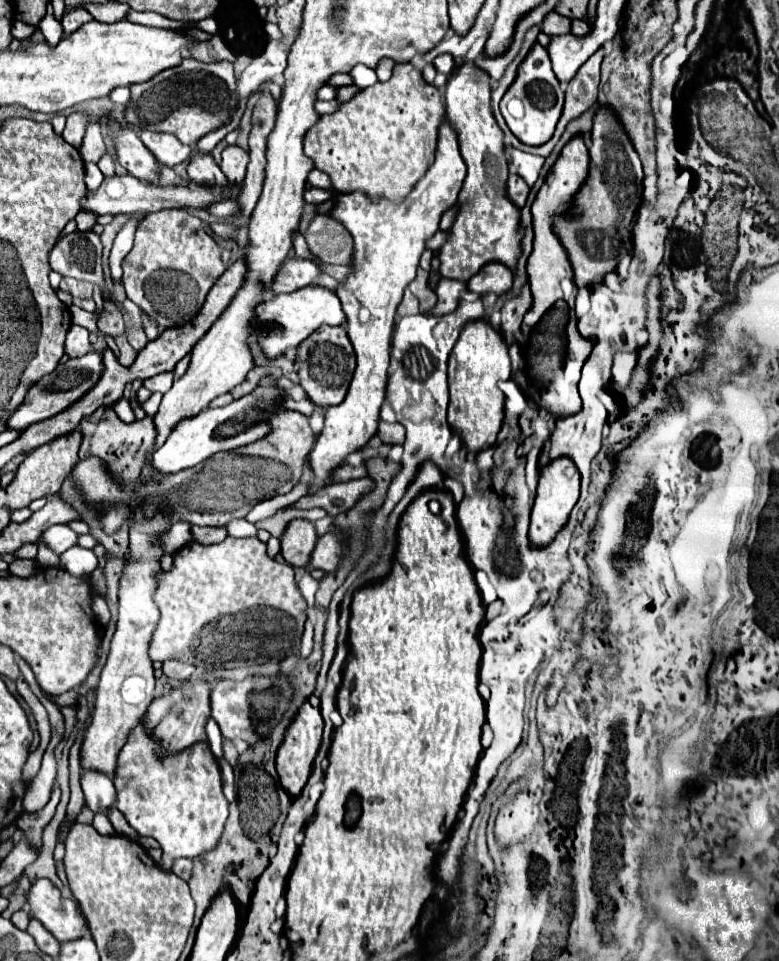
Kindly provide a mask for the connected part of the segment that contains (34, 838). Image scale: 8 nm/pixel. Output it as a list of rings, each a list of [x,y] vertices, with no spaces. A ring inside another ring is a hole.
[[[55,781],[49,803],[47,803],[41,811],[23,813],[23,815],[17,819],[17,827],[21,829],[23,839],[25,839],[37,853],[41,851],[41,833],[43,833],[43,827],[53,819],[55,807],[57,807],[59,799],[61,799],[61,789],[59,789],[59,783]]]

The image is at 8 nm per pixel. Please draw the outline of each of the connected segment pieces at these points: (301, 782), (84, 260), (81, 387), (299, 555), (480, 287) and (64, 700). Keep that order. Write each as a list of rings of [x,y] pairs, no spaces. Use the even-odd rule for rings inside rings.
[[[309,701],[299,709],[295,721],[289,725],[287,733],[285,733],[285,741],[277,751],[277,773],[279,773],[279,781],[281,787],[287,791],[287,795],[291,795],[293,799],[301,795],[309,775],[311,775],[311,763],[315,761],[315,755],[319,751],[319,743],[321,743],[321,733],[323,733],[323,717],[321,711],[317,707],[311,707]]]
[[[75,231],[65,235],[49,253],[51,269],[63,277],[73,277],[79,281],[89,281],[103,289],[103,269],[101,269],[103,245],[95,231]]]
[[[91,353],[91,355],[79,357],[79,359],[69,359],[67,363],[57,365],[57,371],[45,375],[39,383],[35,383],[29,389],[23,405],[11,415],[7,429],[21,431],[21,429],[29,427],[31,423],[49,419],[61,411],[65,411],[69,405],[73,405],[77,399],[81,399],[91,387],[95,387],[95,383],[99,381],[101,375],[103,375],[103,357],[99,353]]]
[[[295,519],[281,537],[281,555],[289,565],[307,567],[317,543],[317,531],[311,521]]]
[[[489,263],[485,265],[469,283],[467,289],[477,295],[489,295],[495,293],[497,297],[511,291],[513,287],[513,273],[501,265],[501,263]]]
[[[69,691],[60,695],[59,697],[54,697],[50,700],[58,704],[58,706],[67,707],[67,706],[75,706],[76,704],[78,704],[79,698],[80,695],[78,692]]]

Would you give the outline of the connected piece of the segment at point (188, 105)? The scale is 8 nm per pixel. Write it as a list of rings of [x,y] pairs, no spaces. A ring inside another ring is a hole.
[[[183,59],[179,67],[161,71],[153,79],[133,85],[125,117],[135,129],[173,133],[183,139],[183,143],[195,145],[203,135],[231,119],[237,107],[235,87],[237,83],[231,63],[201,63],[197,59]]]

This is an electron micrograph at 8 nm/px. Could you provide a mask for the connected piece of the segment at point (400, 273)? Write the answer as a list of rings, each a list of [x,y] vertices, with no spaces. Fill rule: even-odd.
[[[445,119],[439,127],[435,163],[427,173],[415,183],[411,193],[399,203],[379,197],[371,199],[365,191],[353,191],[337,195],[337,205],[331,215],[341,221],[355,239],[353,273],[339,285],[337,297],[347,313],[347,335],[355,349],[357,369],[351,379],[347,397],[335,407],[327,407],[325,427],[317,437],[313,451],[309,453],[309,465],[313,469],[311,493],[325,487],[331,473],[343,465],[349,453],[363,449],[369,439],[377,433],[379,411],[385,399],[389,353],[391,353],[391,331],[397,305],[401,303],[405,287],[413,281],[419,267],[419,257],[425,251],[425,241],[439,229],[441,215],[451,209],[461,191],[463,179],[467,175],[465,161],[459,153],[457,133]],[[367,309],[371,313],[367,323],[359,321],[359,311]]]

